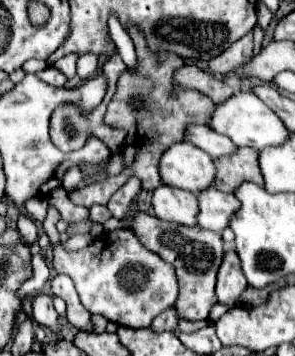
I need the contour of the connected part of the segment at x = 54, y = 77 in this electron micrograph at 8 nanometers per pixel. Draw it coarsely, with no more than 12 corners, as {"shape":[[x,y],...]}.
{"shape":[[53,65],[39,71],[37,77],[49,85],[67,83],[65,77]]}

